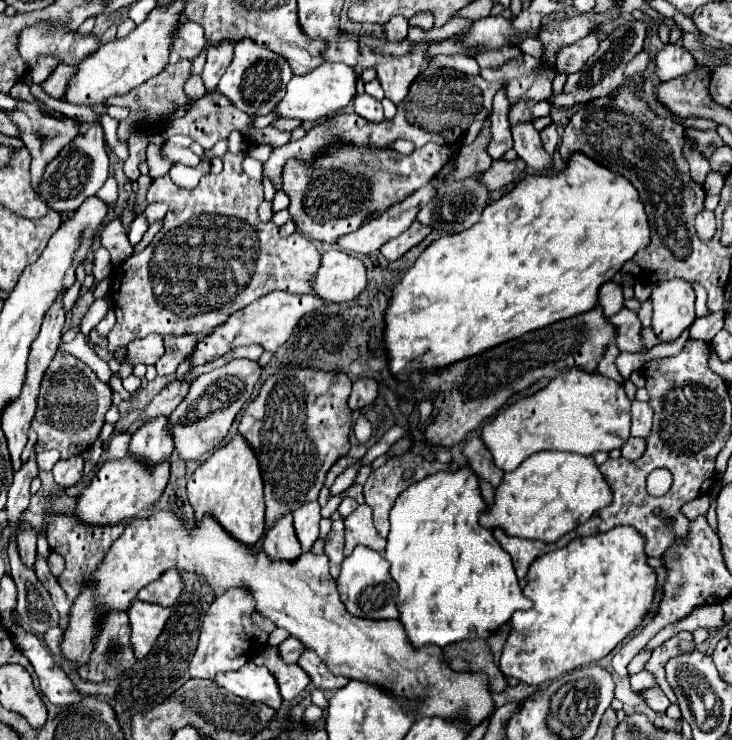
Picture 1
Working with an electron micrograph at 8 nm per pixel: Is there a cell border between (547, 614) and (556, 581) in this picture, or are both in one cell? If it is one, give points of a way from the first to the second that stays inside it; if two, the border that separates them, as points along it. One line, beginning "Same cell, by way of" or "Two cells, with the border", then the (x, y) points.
Same cell, by way of (544, 594)

